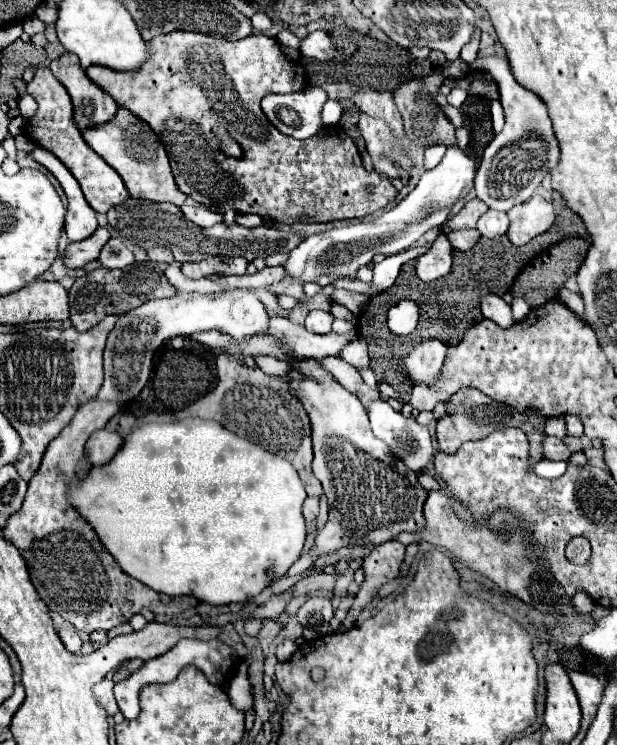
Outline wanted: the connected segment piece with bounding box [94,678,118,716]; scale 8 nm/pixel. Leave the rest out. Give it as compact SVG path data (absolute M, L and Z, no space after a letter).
M104 678L98 686L94 686L94 696L96 696L96 700L110 712L110 716L114 716L114 714L118 712L112 686L114 686L114 682L112 682L110 678Z

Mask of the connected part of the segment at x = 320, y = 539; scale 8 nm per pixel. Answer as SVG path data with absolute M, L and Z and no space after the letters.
M306 358L290 364L294 368L290 392L308 412L314 446L312 470L322 482L330 506L328 522L312 544L318 554L328 554L348 544L382 544L400 532L420 532L424 528L422 506L428 492L418 484L418 474L408 472L400 460L390 456L390 448L370 432L362 402L326 372L320 360Z

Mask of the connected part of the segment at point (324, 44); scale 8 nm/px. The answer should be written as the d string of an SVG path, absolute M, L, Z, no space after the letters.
M316 30L316 32L308 34L302 40L300 50L302 50L302 56L310 56L310 58L316 58L316 60L332 60L338 54L336 42L324 30Z

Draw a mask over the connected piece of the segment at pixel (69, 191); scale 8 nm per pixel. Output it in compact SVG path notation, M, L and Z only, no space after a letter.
M36 148L32 152L32 156L54 174L54 178L60 182L60 186L66 192L68 210L66 210L66 226L64 228L66 228L68 238L72 242L78 242L78 240L86 240L88 236L92 236L94 230L98 228L96 212L86 202L76 178L52 152L48 152L44 148Z

